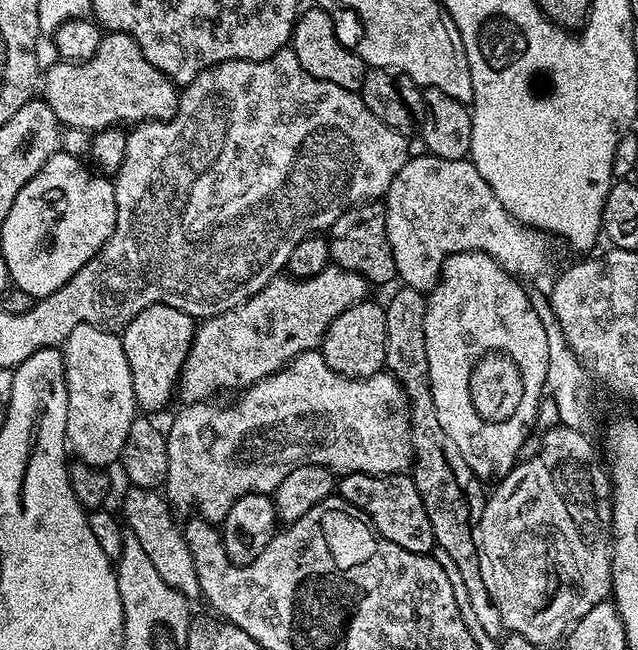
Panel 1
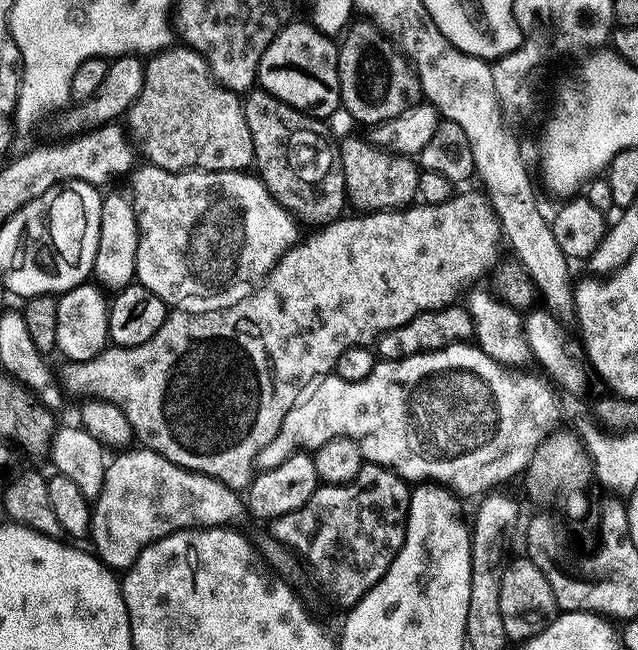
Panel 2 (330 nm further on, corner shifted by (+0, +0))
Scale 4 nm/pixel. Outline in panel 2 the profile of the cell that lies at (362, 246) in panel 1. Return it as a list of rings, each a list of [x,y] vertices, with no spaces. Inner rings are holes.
[[[352,136],[349,140],[341,139],[338,144],[346,178],[348,204],[356,207],[353,209],[360,214],[399,210],[411,205],[417,199],[419,190],[421,169],[417,161],[413,157],[401,156],[399,152],[390,152],[378,144],[364,140]]]

